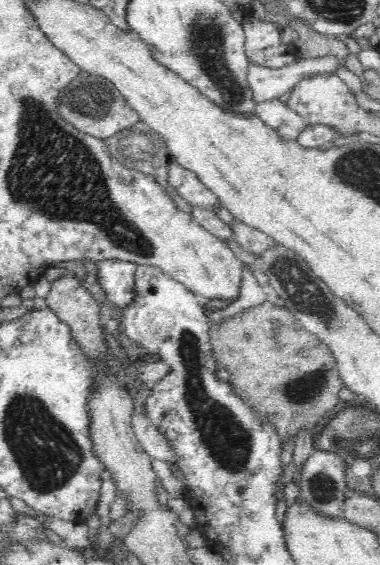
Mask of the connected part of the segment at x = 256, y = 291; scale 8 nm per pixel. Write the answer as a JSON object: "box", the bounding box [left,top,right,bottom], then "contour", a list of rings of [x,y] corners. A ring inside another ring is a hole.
{"box":[204,270,268,324],"contour":[[[243,270],[243,278],[240,289],[240,298],[230,303],[224,310],[216,310],[216,312],[204,312],[204,315],[210,320],[211,324],[219,323],[221,320],[231,318],[234,314],[240,314],[249,308],[264,304],[268,300],[266,291],[257,282],[252,270]]]}

